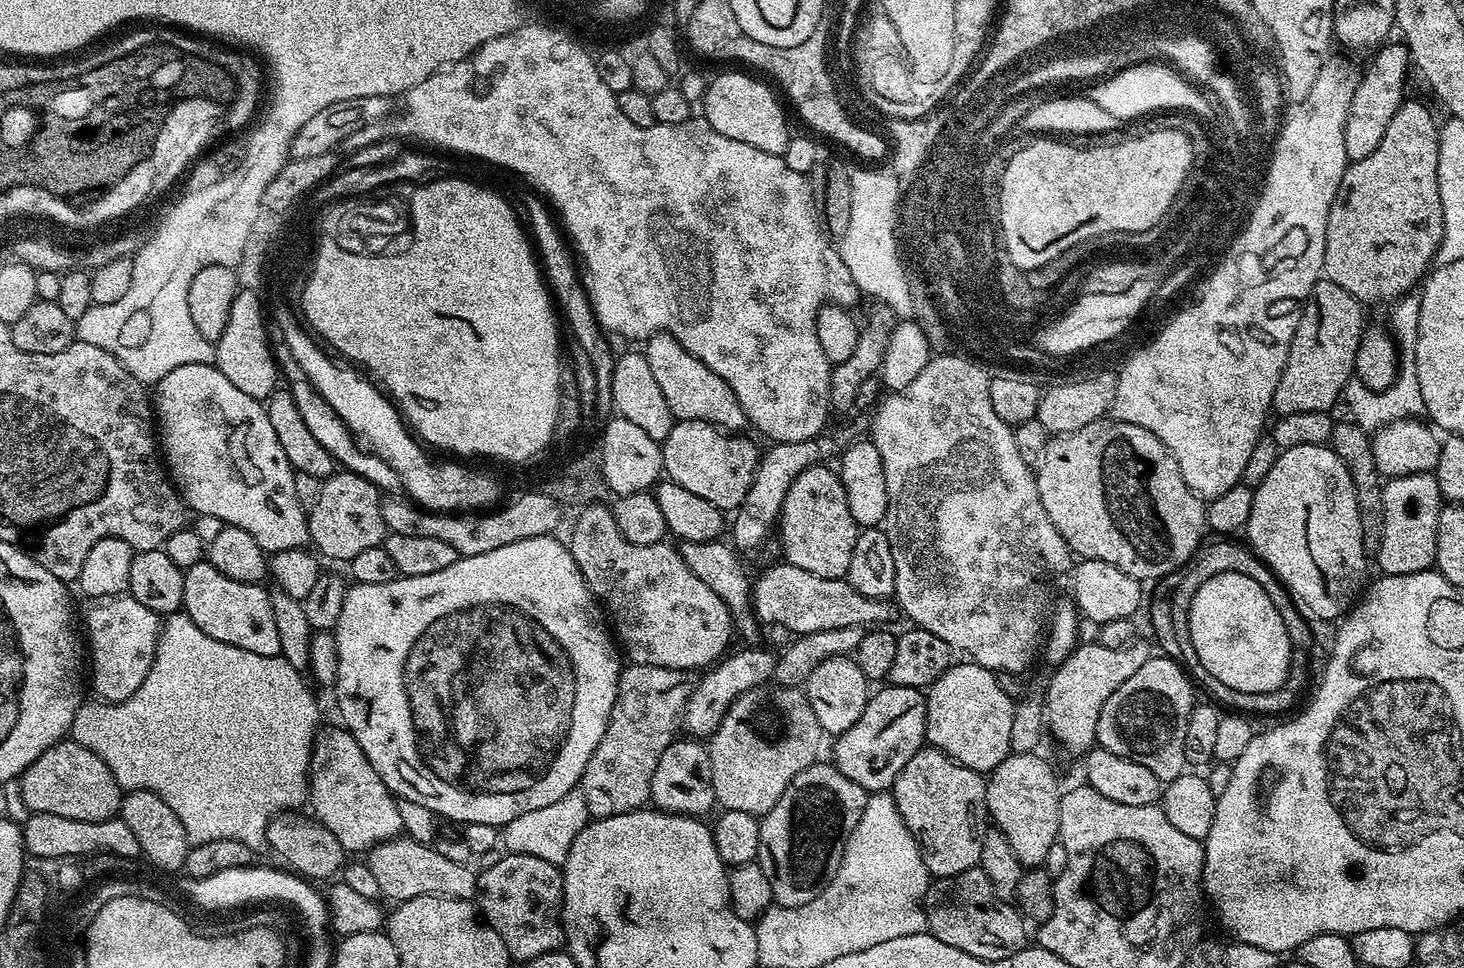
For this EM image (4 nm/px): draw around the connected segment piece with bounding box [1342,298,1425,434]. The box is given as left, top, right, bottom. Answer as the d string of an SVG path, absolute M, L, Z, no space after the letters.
M1401 298L1391 305L1392 328L1390 327L1390 332L1402 353L1400 372L1397 374L1395 382L1381 392L1370 390L1361 380L1355 378L1349 380L1347 386L1344 387L1342 400L1343 403L1348 403L1347 415L1369 434L1375 433L1395 420L1420 418L1425 415L1422 386L1418 386L1418 370L1416 369L1419 306L1416 302L1407 304L1408 302L1407 299Z

